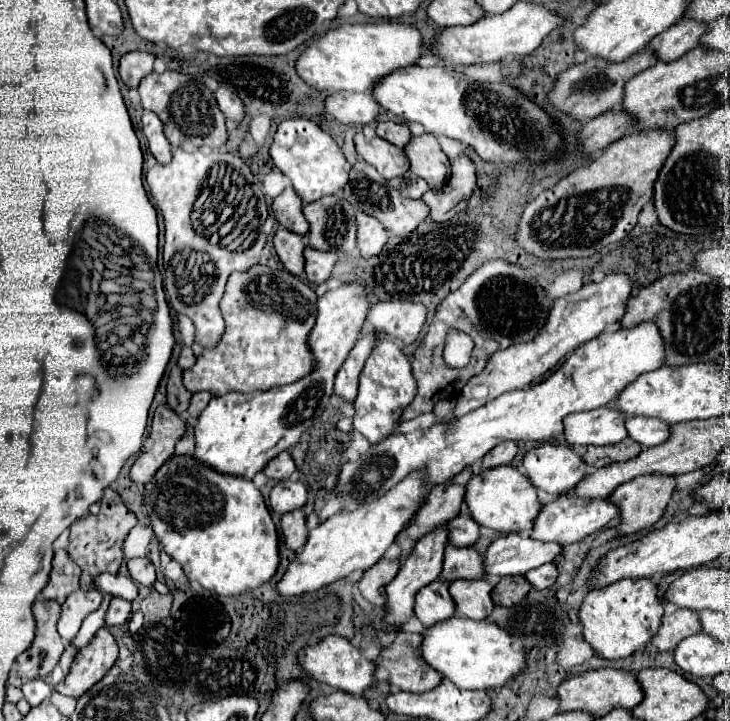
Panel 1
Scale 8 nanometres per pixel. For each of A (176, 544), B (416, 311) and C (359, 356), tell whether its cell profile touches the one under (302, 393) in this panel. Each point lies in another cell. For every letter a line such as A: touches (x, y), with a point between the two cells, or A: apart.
A: touches (220, 471)
B: touches (366, 313)
C: touches (343, 361)

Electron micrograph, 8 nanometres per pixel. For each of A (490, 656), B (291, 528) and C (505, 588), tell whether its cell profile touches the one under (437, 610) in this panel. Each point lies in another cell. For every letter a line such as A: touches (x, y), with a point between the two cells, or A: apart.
A: touches (439, 621)
B: apart
C: apart

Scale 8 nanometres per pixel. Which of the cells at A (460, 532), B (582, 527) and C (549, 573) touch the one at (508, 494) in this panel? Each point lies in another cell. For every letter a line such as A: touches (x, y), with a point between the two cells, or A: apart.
A: touches (471, 517)
B: touches (534, 518)
C: apart

